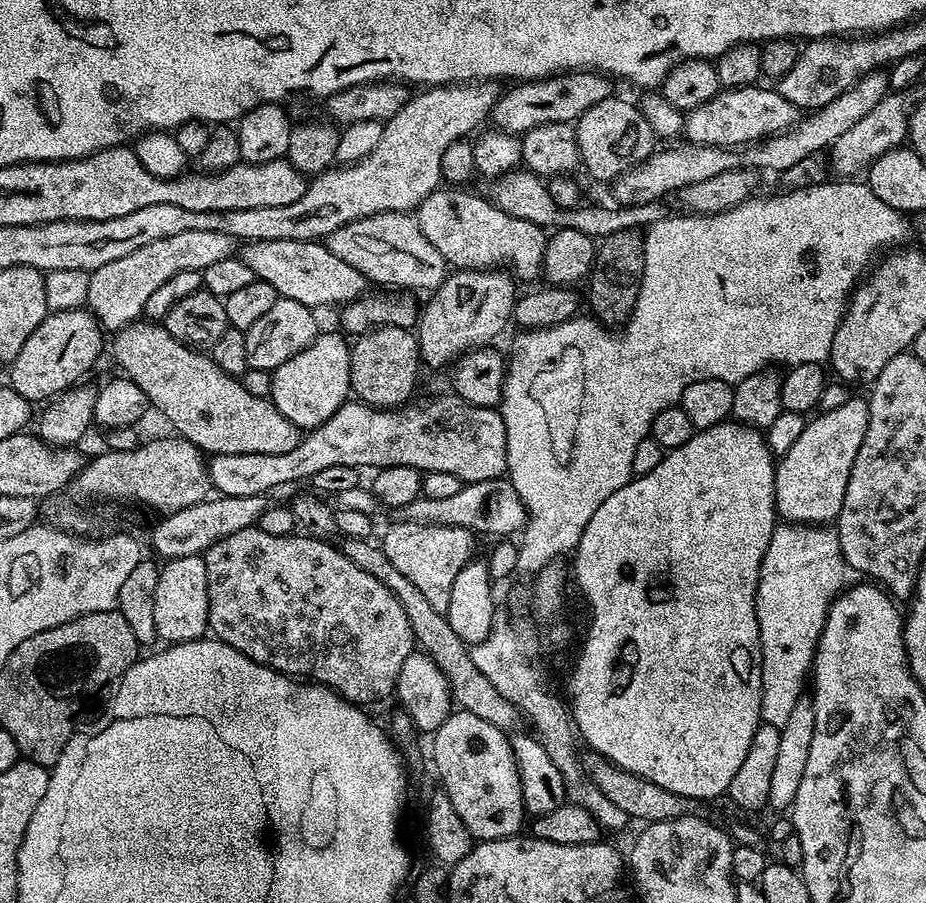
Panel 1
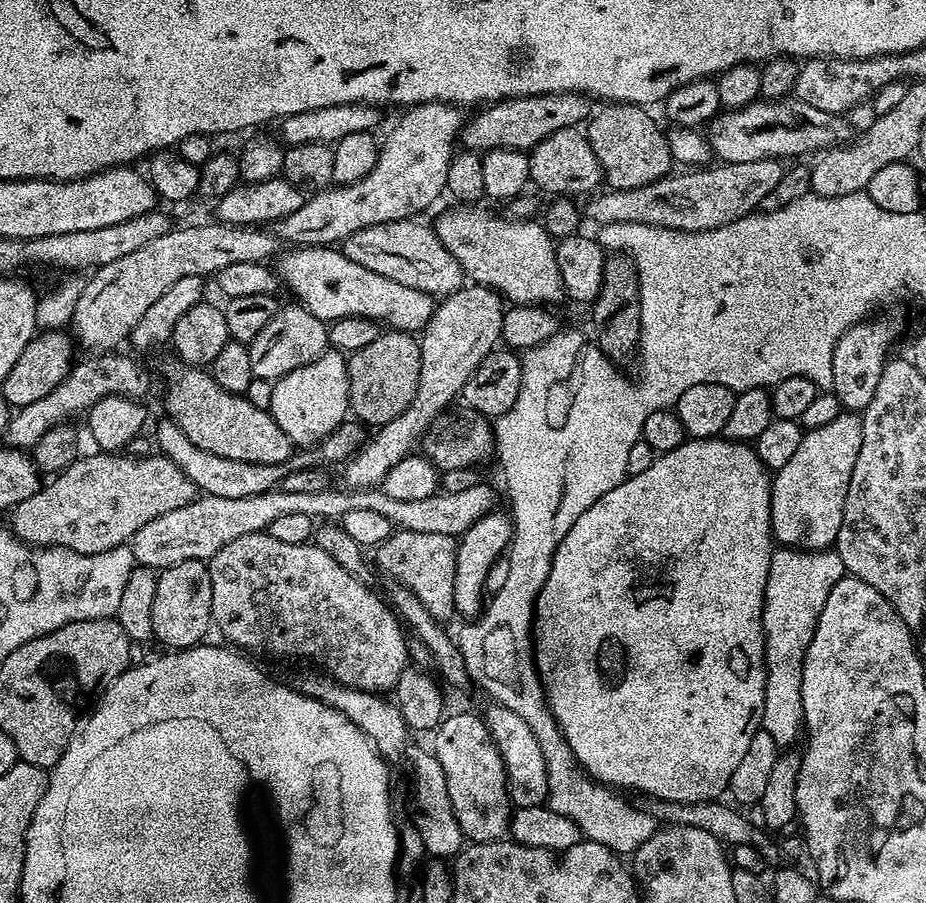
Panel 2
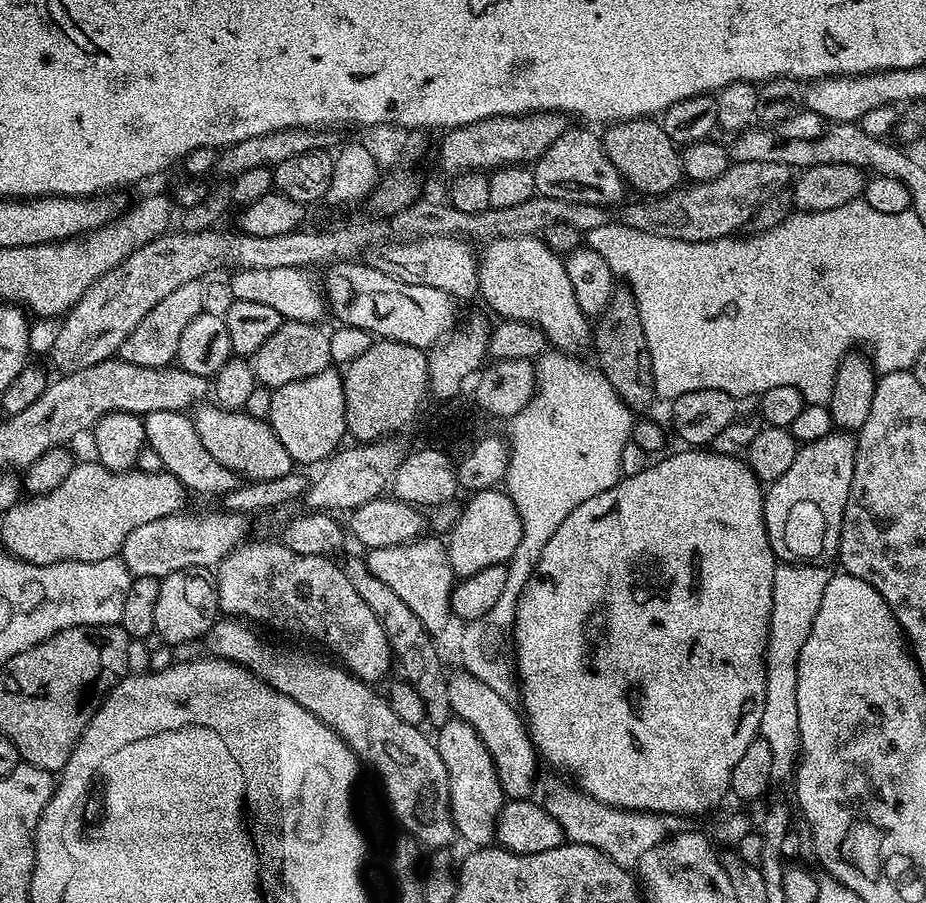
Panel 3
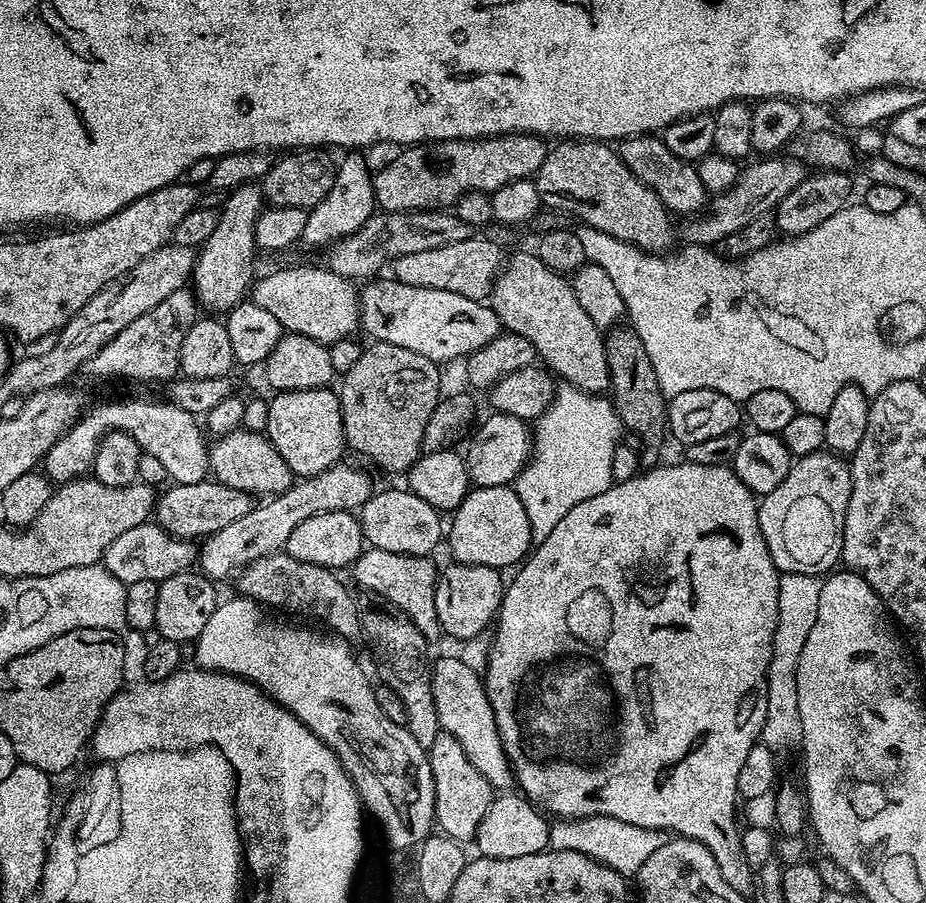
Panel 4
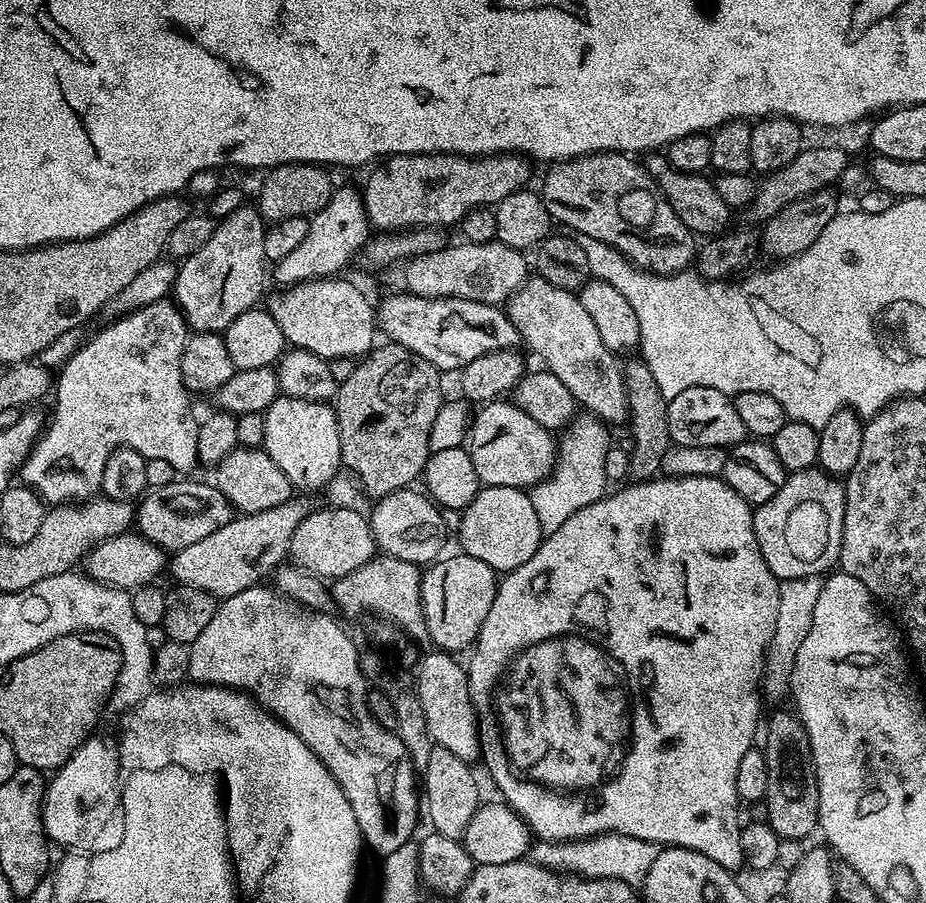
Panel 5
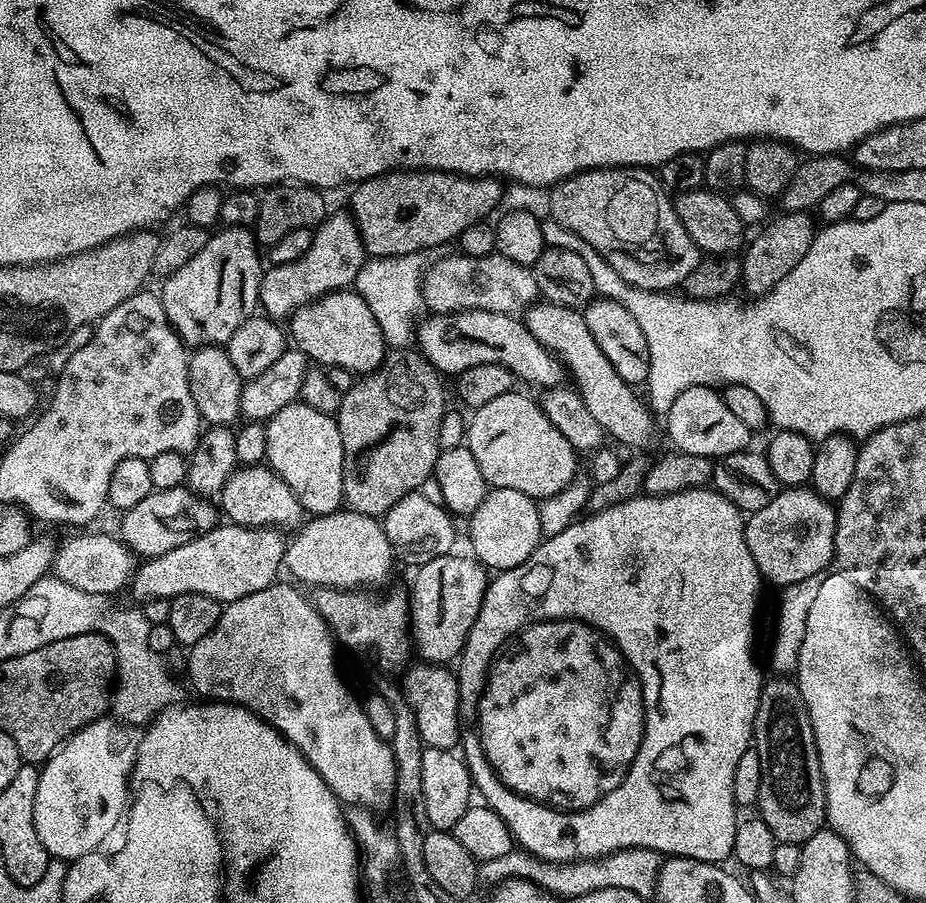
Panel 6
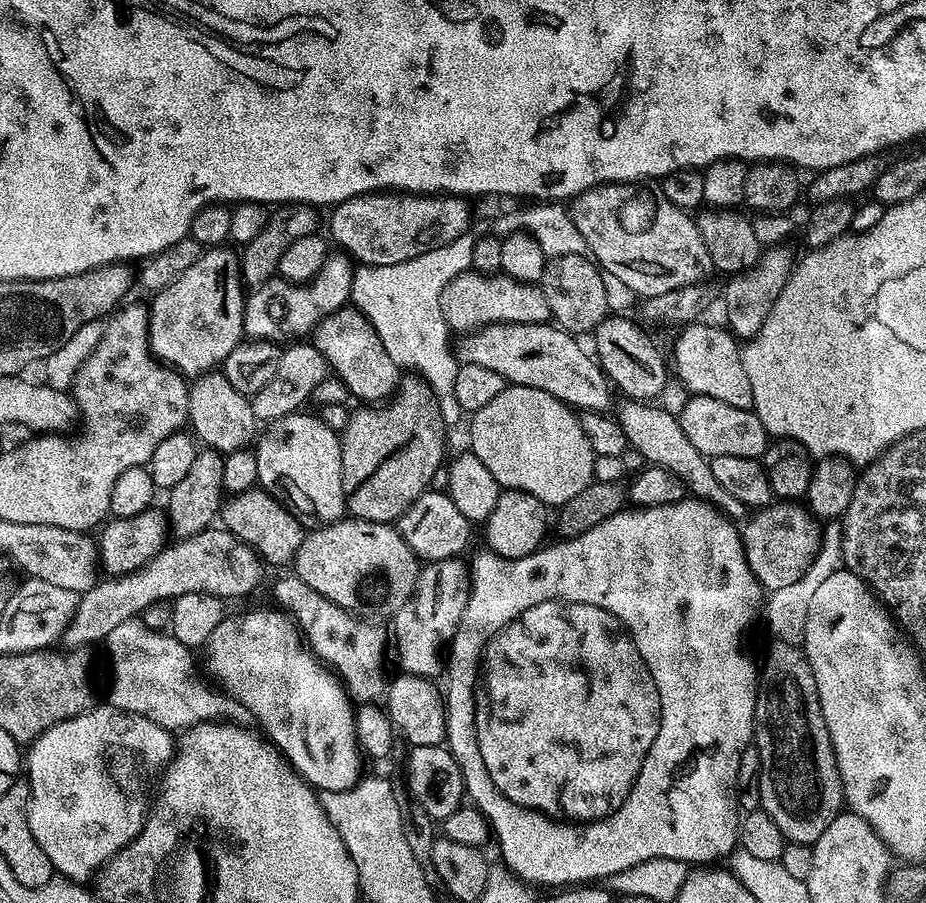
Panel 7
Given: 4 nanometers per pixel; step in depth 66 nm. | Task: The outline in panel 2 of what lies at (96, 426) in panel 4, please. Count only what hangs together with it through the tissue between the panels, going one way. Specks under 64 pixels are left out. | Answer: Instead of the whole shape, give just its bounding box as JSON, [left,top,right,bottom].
[155,423,290,498]

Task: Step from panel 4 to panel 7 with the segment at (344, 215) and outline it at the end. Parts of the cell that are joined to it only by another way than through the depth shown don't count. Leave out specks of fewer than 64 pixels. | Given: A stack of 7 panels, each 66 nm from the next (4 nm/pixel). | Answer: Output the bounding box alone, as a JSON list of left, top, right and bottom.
[244,254,354,342]

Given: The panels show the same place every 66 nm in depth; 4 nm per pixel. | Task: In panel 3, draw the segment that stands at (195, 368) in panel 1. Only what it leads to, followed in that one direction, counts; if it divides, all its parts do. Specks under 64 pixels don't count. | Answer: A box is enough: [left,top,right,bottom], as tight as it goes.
[192,402,285,470]

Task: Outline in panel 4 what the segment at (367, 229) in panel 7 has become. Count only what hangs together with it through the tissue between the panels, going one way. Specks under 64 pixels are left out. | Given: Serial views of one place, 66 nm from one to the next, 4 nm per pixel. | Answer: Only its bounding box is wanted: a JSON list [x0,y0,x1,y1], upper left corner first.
[372,132,549,212]

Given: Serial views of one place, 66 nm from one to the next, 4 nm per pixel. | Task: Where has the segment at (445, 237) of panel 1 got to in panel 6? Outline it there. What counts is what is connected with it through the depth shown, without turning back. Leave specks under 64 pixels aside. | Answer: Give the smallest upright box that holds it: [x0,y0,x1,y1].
[523,302,656,450]

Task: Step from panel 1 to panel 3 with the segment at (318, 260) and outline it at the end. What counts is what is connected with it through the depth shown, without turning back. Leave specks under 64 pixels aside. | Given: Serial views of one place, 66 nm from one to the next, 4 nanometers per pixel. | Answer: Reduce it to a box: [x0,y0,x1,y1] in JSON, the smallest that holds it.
[322,259,457,350]

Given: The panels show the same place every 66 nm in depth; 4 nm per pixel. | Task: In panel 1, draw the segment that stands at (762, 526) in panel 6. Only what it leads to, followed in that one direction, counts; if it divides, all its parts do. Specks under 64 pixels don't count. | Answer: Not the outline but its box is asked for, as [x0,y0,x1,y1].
[776,398,870,522]

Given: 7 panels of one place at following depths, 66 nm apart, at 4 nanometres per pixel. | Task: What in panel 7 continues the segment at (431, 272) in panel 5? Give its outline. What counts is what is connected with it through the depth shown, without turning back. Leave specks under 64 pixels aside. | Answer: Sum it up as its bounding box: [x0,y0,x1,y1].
[440,270,552,330]

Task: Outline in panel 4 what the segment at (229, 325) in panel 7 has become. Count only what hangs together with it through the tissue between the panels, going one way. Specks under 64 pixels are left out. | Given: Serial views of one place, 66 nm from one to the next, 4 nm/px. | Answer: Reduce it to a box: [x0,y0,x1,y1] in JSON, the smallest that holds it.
[190,182,266,314]

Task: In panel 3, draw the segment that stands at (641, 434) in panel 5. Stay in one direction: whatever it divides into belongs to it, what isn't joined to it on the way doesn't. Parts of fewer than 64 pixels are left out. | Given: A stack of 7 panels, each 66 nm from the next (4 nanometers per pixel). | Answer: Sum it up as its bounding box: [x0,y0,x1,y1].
[591,287,657,408]

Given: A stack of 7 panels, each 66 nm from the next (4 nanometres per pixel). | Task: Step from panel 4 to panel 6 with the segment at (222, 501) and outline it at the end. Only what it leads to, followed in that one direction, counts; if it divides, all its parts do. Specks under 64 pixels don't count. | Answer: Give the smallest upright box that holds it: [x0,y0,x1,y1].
[118,487,218,558]

